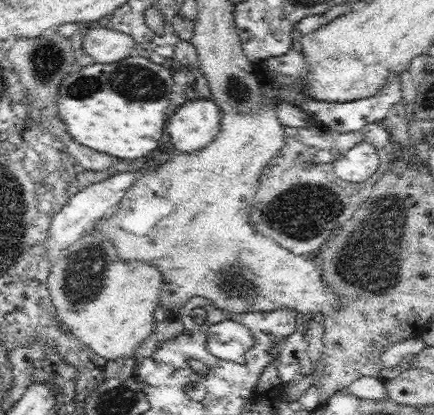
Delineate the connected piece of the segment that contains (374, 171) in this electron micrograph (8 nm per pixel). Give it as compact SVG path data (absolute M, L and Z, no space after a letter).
M367 146L348 150L346 156L334 163L336 179L352 185L359 185L360 182L376 178L379 174L379 156L375 149Z

